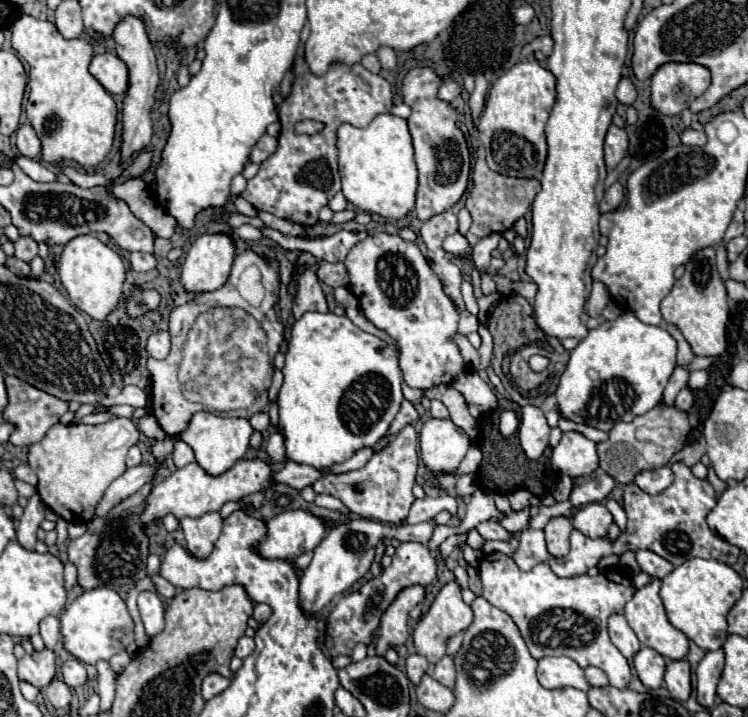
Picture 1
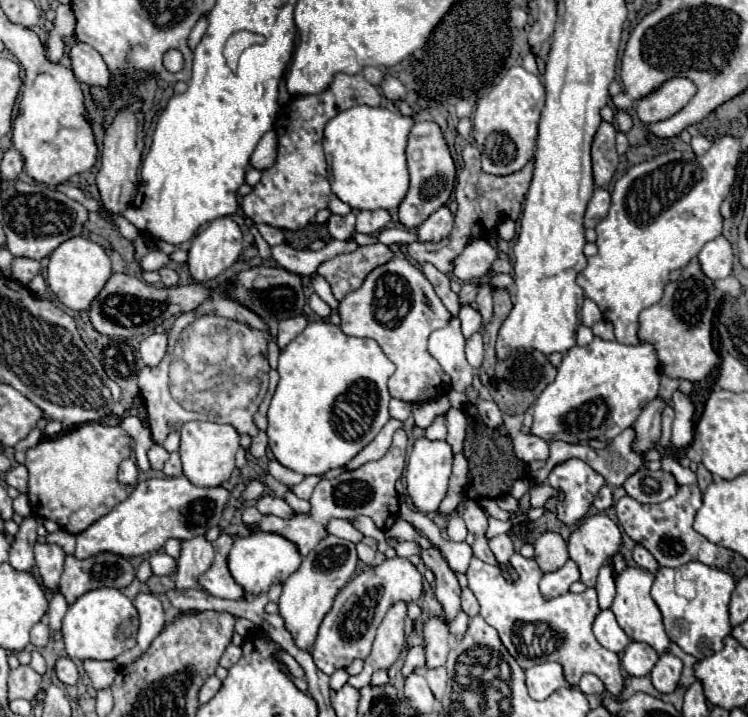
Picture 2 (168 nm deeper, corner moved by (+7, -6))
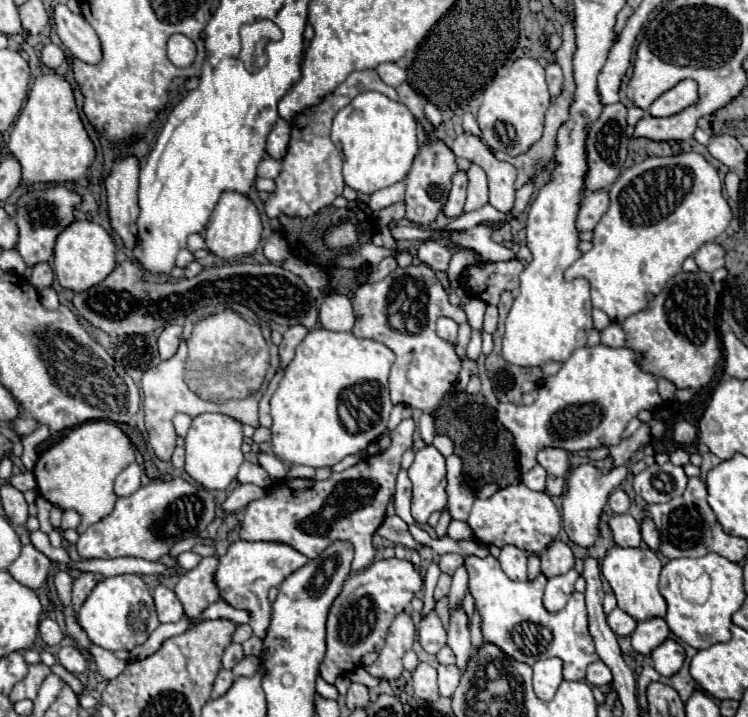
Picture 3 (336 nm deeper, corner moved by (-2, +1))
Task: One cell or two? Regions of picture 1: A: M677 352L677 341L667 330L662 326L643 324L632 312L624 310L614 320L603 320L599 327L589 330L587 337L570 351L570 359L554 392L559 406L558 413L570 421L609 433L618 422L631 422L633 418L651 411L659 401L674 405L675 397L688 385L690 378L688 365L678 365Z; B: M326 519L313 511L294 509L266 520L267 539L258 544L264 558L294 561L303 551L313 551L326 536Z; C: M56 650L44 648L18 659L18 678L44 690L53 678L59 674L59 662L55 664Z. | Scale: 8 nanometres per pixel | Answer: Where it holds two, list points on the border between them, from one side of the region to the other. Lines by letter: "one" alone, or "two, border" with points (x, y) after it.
A: two, border (677, 364), (664, 386), (662, 400)
B: one
C: one

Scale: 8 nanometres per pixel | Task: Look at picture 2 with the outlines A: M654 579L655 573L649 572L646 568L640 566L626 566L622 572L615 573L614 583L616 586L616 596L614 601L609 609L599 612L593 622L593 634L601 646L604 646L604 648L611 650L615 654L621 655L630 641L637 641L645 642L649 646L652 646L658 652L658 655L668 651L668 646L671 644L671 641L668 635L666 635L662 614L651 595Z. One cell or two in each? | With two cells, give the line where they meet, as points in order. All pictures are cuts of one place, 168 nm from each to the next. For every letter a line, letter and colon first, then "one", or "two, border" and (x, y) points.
A: two, border (609, 608), (619, 627), (631, 640)

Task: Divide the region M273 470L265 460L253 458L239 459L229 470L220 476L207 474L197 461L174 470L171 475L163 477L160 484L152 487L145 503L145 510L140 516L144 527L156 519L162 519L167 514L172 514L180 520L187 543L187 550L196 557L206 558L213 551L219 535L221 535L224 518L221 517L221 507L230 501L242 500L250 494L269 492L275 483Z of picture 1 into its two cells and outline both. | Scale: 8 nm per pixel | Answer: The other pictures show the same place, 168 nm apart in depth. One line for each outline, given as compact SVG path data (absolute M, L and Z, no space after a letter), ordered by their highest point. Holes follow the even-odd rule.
M253 458L239 459L229 470L220 476L207 474L197 461L174 470L171 475L163 477L160 484L152 487L145 503L145 510L140 516L144 527L153 523L156 519L162 519L167 514L176 516L180 521L184 517L197 518L211 511L221 511L221 507L230 501L242 500L250 494L269 492L275 483L273 470L265 460Z
M211 511L197 518L184 517L180 521L180 528L185 535L187 550L199 558L209 556L221 535L223 521L220 511Z

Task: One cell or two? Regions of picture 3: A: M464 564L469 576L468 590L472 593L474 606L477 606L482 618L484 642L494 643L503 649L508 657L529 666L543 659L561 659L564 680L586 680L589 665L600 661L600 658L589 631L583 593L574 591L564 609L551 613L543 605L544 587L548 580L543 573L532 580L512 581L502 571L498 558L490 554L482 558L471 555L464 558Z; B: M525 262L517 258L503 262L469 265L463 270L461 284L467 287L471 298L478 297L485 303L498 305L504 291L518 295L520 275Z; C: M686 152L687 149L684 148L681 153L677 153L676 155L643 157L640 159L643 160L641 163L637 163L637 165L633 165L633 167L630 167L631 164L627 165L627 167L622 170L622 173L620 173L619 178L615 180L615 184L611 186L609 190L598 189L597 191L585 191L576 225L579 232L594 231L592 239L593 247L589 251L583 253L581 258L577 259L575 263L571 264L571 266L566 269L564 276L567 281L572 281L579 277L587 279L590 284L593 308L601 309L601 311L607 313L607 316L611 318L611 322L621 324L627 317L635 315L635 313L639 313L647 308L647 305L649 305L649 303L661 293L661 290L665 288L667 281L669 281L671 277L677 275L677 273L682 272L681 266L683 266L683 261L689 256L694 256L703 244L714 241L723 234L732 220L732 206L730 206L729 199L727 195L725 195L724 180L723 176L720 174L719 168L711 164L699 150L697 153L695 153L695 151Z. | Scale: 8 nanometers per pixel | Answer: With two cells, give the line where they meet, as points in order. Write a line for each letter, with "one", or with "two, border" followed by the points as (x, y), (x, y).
A: one
B: one
C: two, border (608, 190), (609, 206), (594, 226), (594, 230)

